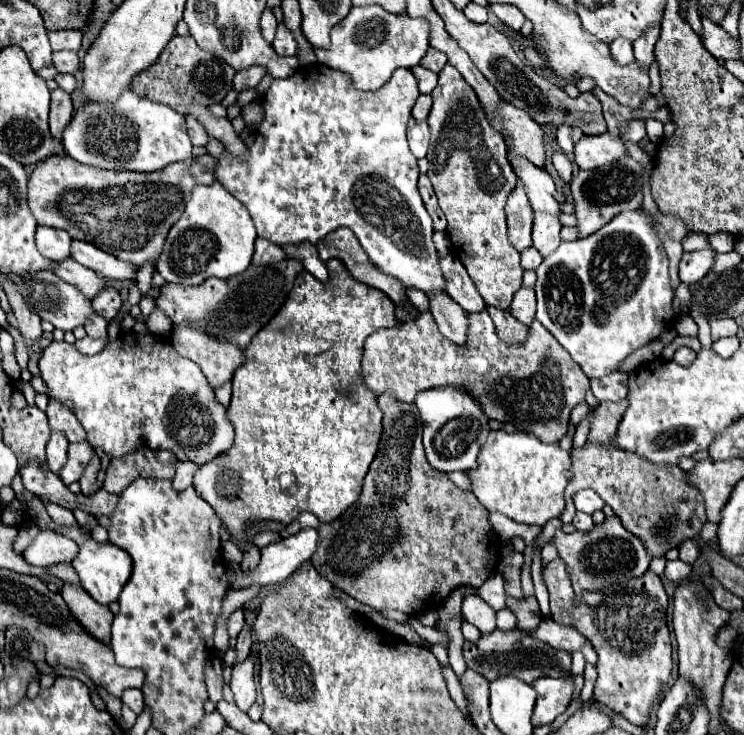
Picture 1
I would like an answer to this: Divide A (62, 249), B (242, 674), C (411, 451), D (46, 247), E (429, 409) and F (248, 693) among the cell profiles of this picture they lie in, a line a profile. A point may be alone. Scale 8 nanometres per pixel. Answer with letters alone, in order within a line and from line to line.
A D
B F
C
E

